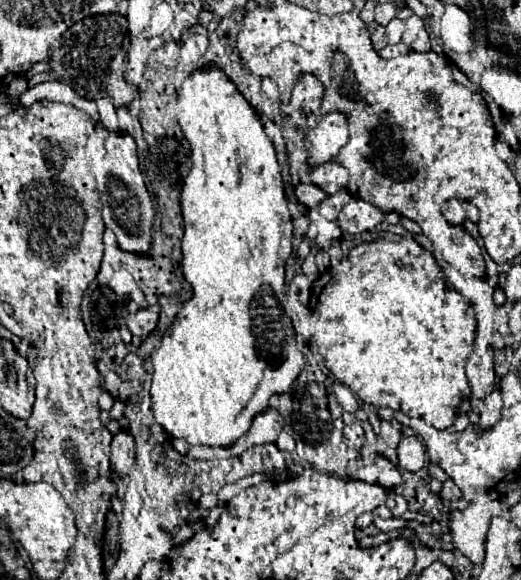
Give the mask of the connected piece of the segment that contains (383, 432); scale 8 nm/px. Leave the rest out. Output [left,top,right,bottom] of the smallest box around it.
[380,420,400,448]

